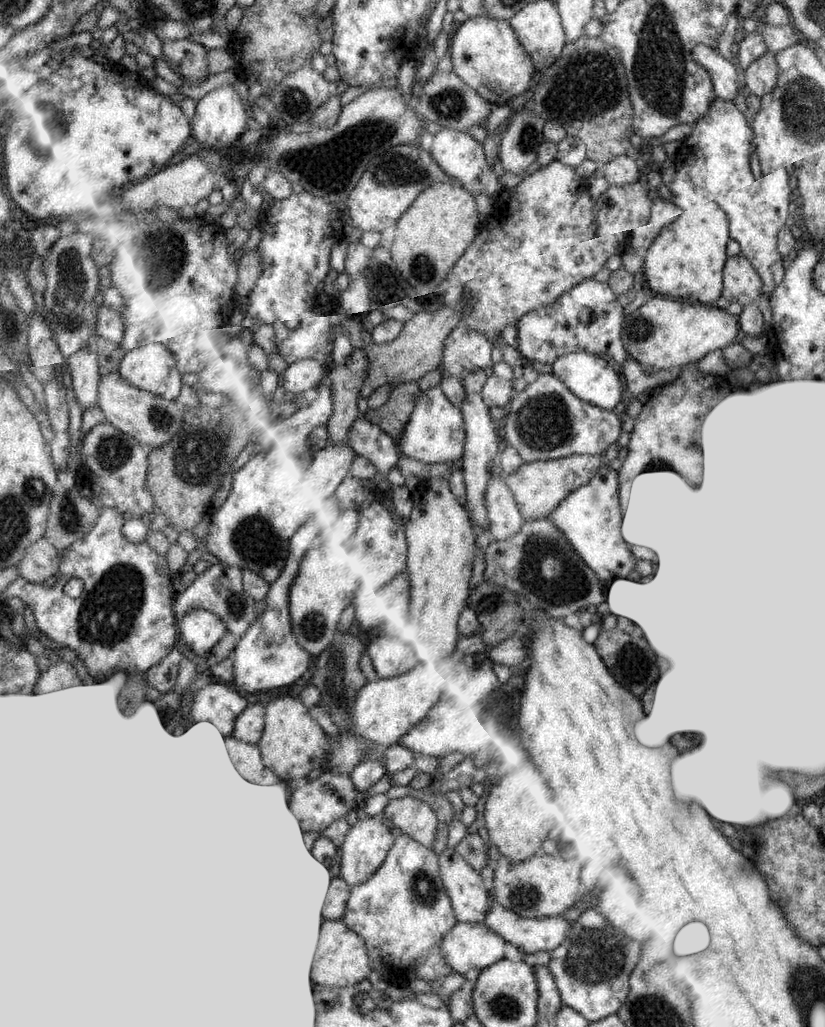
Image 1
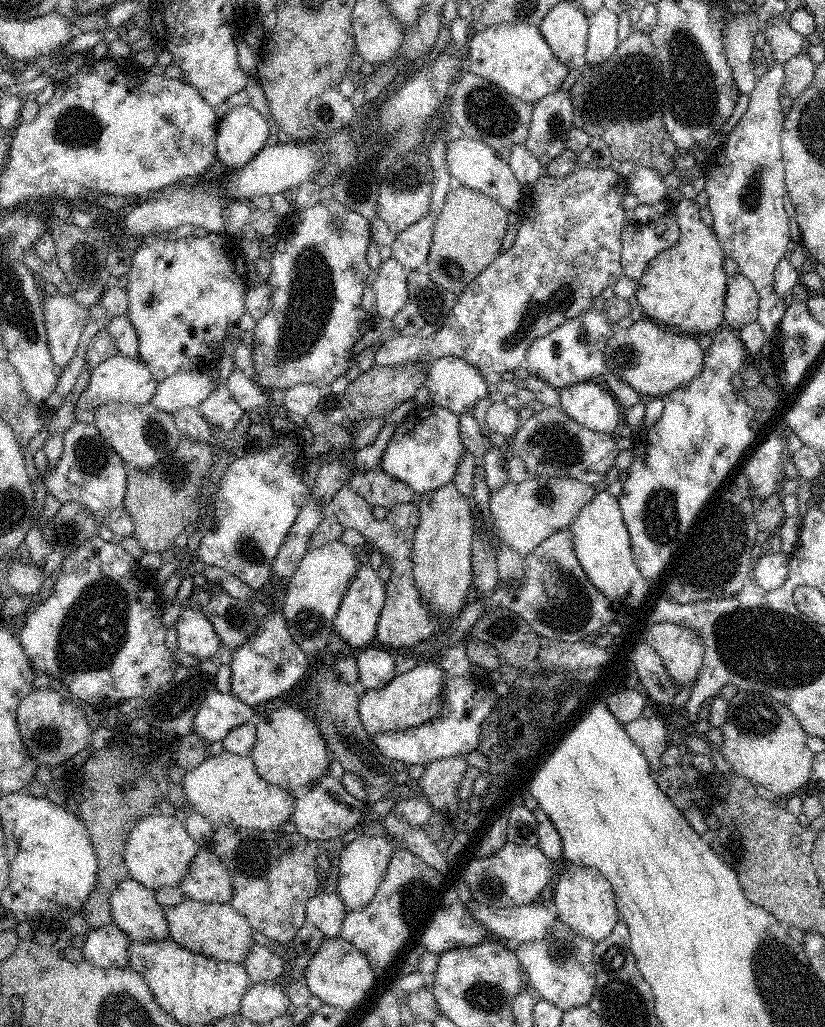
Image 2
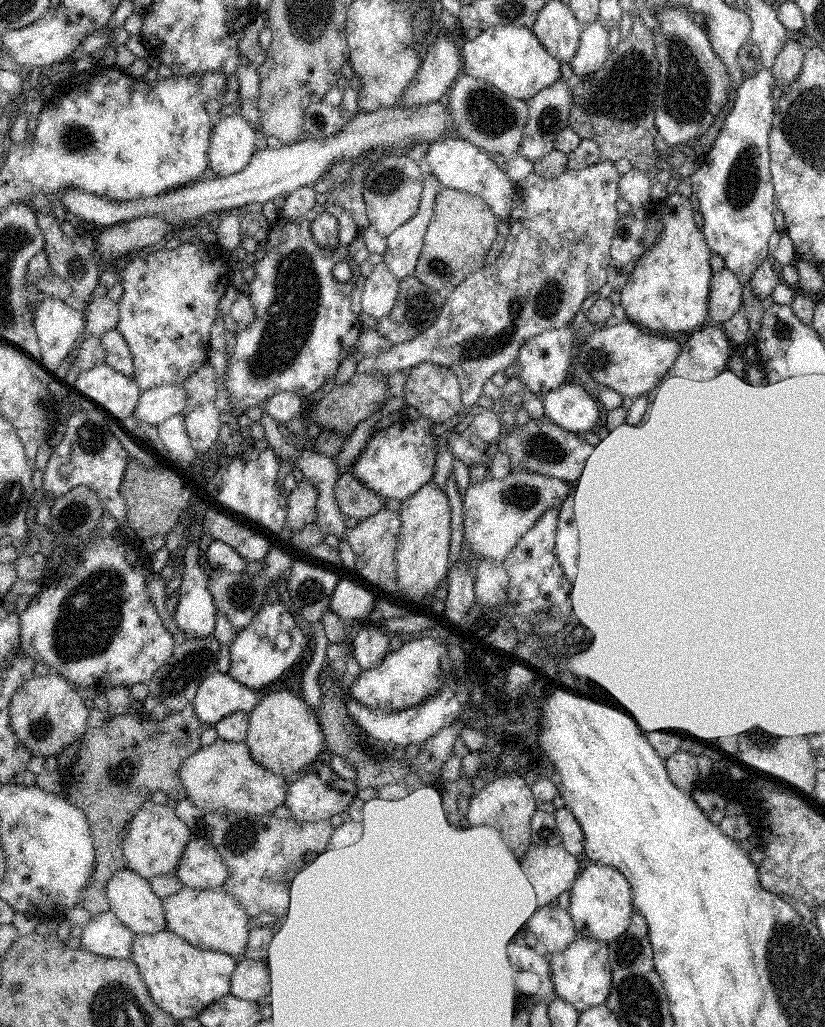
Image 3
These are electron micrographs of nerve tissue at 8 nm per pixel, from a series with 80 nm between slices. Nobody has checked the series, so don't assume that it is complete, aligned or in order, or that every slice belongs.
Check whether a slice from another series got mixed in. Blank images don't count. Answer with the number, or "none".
none

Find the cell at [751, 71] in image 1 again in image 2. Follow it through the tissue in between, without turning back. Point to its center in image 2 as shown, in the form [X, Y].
[798, 72]

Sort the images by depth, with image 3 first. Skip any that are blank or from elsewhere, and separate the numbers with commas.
3, 2, 1

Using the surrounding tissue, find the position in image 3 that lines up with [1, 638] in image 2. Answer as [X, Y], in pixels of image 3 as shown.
[0, 623]

